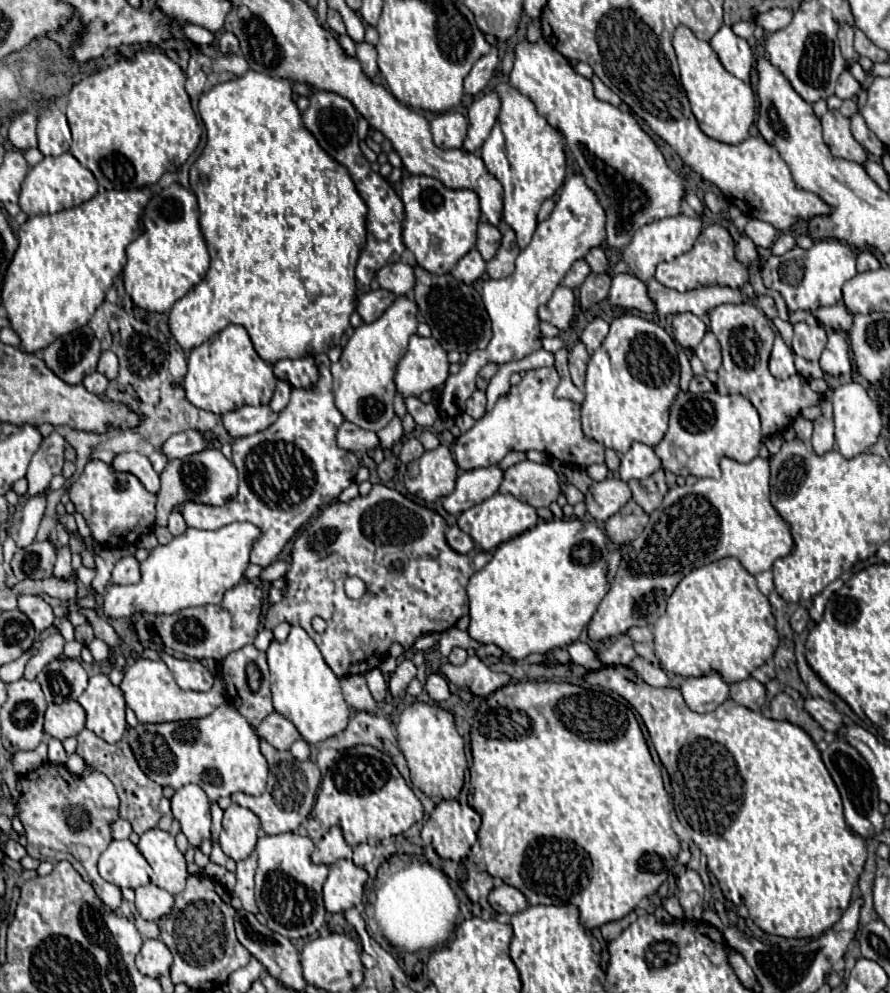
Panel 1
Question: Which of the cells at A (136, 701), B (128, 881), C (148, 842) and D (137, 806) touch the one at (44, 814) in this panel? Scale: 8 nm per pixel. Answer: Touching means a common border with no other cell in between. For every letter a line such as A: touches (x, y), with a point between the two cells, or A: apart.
A: apart
B: touches (99, 873)
C: apart
D: touches (113, 786)

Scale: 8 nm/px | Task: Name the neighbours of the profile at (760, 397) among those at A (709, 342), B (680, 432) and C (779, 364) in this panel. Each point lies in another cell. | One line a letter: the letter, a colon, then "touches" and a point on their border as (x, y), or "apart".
A: touches (719, 346)
B: touches (750, 403)
C: touches (768, 364)

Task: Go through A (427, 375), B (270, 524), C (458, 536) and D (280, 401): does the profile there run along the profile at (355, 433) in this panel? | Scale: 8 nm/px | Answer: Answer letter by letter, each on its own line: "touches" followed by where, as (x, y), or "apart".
A: apart
B: touches (340, 445)
C: apart
D: apart

